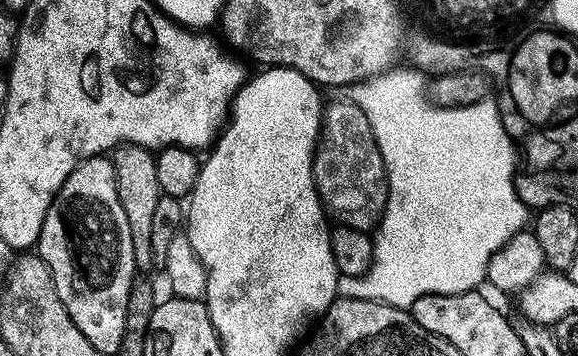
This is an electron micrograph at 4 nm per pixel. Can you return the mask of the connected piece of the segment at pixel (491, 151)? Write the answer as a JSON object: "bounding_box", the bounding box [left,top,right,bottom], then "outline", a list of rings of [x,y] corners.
{"bounding_box":[338,66,528,309],"outline":[[[397,66],[384,75],[352,83],[348,88],[348,99],[358,105],[371,122],[375,143],[386,167],[389,195],[372,235],[372,265],[362,275],[339,278],[338,293],[343,299],[375,299],[410,309],[424,294],[460,294],[481,288],[489,259],[527,226],[528,208],[514,188],[515,140],[502,124],[499,104],[489,97],[463,107],[439,107],[428,94],[427,76],[417,69],[405,68]]]}

